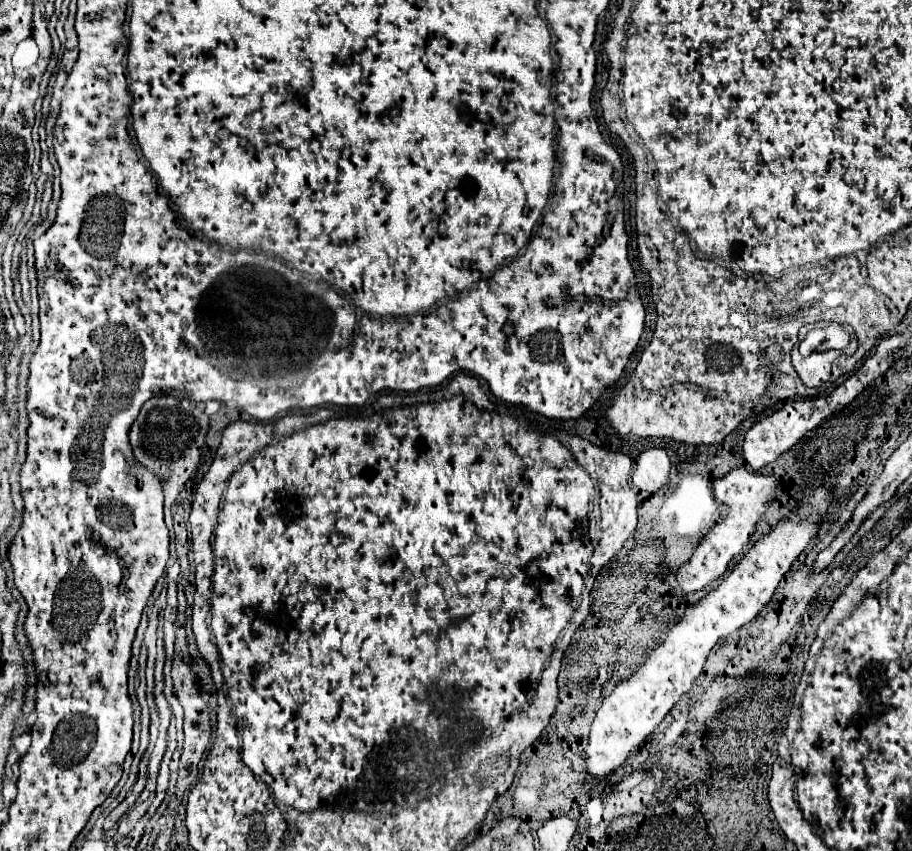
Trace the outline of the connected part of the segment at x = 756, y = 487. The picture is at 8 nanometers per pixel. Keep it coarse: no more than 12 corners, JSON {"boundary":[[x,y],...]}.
{"boundary":[[732,469],[714,481],[730,507],[676,579],[700,591],[726,573],[776,501],[778,479]]}

